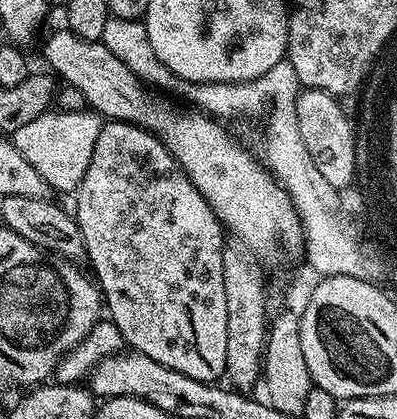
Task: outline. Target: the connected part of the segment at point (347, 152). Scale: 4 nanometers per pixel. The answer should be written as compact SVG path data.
M322 89L301 90L296 102L298 130L302 132L302 145L314 161L314 166L321 170L322 177L330 181L337 189L351 188L356 177L355 153L357 128L348 120L346 112L340 108L341 100Z

